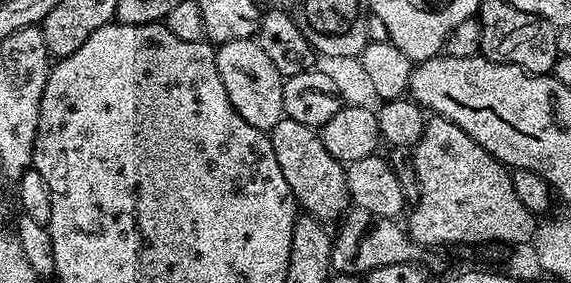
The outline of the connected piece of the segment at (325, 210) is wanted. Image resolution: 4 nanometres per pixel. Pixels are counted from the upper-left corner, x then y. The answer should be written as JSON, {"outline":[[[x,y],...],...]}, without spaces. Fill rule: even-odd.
{"outline":[[[285,118],[276,122],[268,135],[272,150],[276,150],[276,162],[280,162],[280,170],[284,170],[284,182],[288,182],[301,211],[323,222],[337,221],[344,210],[351,207],[346,170],[339,160],[328,154],[328,150],[324,150],[321,135],[304,126],[304,122]]]}

